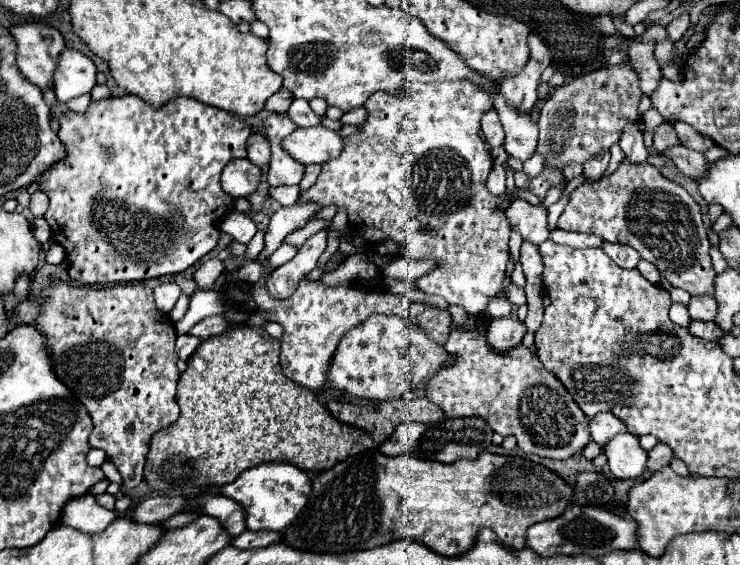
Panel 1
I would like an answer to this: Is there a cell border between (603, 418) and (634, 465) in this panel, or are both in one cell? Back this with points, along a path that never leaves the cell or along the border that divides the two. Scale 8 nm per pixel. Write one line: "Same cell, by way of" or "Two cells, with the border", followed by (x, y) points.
Two cells, with the border (601, 447), (608, 445), (608, 442), (611, 441), (613, 437), (616, 437), (616, 434), (621, 434), (628, 431)

